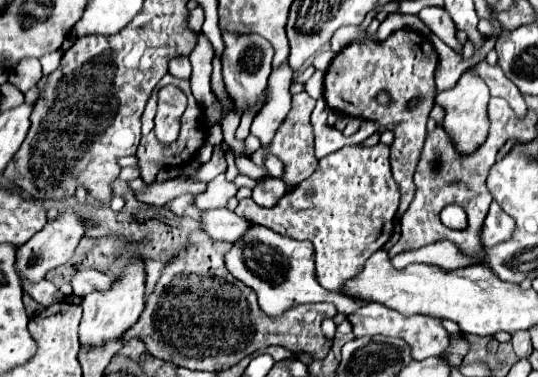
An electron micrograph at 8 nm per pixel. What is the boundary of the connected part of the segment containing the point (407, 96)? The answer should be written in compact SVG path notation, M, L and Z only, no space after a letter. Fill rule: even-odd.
M395 31L381 43L355 41L335 55L325 73L323 99L329 109L335 107L341 115L371 119L381 125L397 125L393 129L395 138L390 145L390 165L393 177L401 187L401 199L397 217L401 218L415 197L413 173L425 142L425 123L429 119L433 97L435 97L435 67L437 53L427 37L415 31ZM379 91L389 93L389 105L377 103ZM419 99L417 107L411 111L409 103Z

